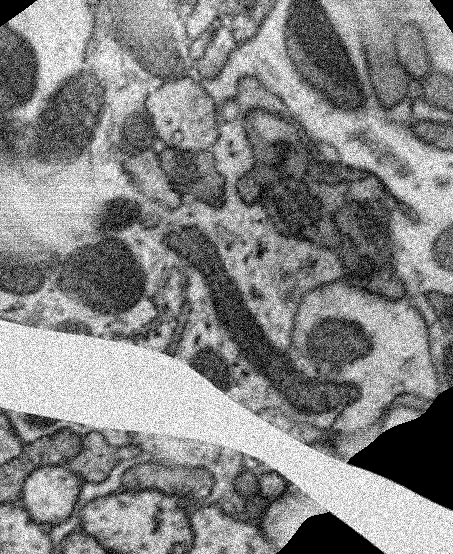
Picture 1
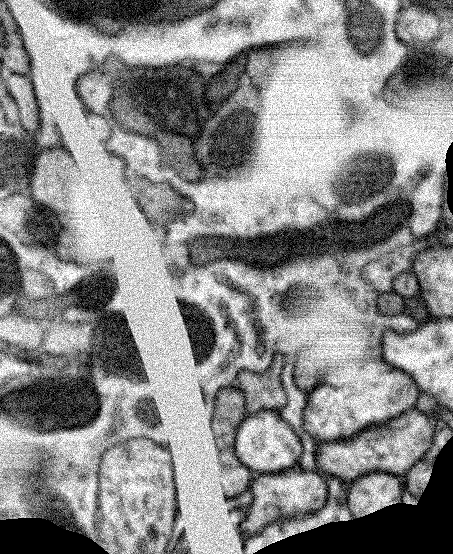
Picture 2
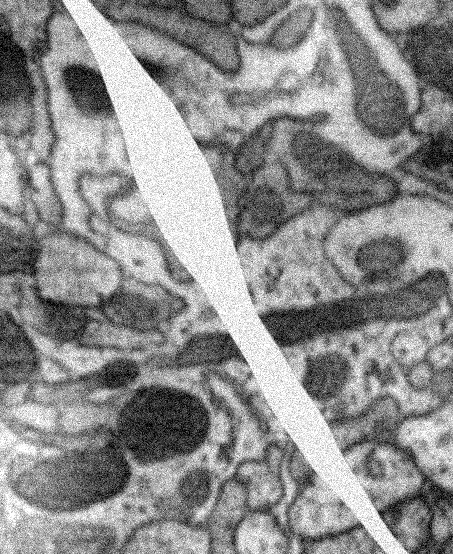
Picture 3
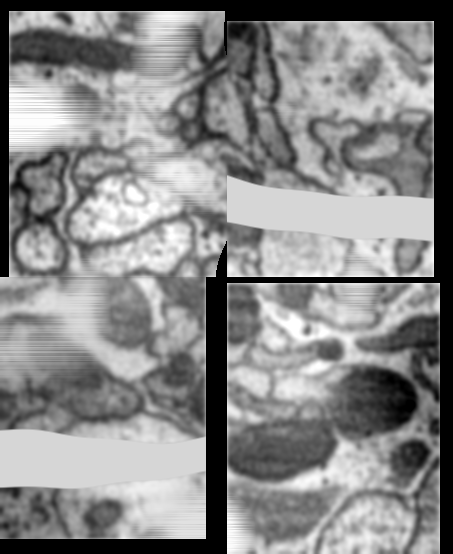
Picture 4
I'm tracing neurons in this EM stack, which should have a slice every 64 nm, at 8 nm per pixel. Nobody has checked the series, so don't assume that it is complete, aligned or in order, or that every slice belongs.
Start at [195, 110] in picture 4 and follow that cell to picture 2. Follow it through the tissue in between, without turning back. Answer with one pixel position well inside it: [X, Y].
[405, 286]

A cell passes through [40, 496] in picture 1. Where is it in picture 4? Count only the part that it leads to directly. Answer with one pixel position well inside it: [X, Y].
[39, 249]

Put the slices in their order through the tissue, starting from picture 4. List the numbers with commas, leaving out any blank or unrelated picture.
4, 3, 1, 2

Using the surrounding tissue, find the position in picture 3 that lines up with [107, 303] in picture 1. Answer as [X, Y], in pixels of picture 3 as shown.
[190, 438]

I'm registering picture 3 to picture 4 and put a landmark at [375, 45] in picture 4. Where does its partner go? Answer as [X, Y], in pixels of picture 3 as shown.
[186, 65]

